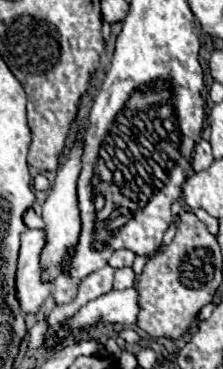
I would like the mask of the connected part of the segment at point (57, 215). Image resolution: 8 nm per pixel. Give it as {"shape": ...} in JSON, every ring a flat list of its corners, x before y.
{"shape":[[81,141,69,151,67,161,59,167,55,183,51,187,51,193,47,195,43,203,43,221,45,221,45,233,47,233,47,245,41,253,43,263,43,279,53,281,55,275,61,271,61,261,65,259,65,253,75,247,75,239,79,239,79,209,77,209,77,177,79,177,79,151,83,151]]}

